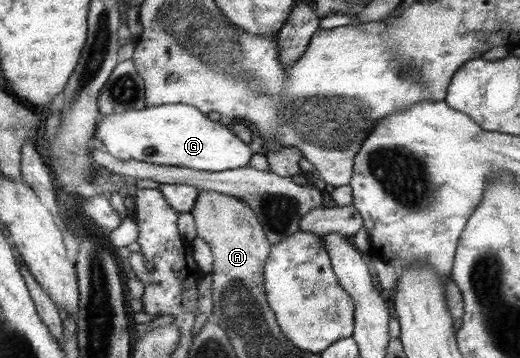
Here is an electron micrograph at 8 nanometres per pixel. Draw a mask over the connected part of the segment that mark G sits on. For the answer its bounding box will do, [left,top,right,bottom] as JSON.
[93,104,254,172]

